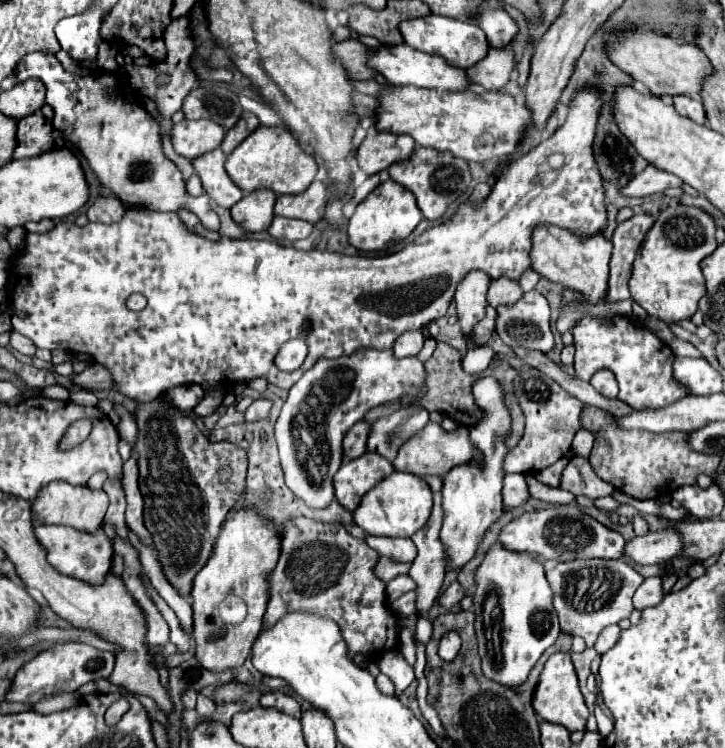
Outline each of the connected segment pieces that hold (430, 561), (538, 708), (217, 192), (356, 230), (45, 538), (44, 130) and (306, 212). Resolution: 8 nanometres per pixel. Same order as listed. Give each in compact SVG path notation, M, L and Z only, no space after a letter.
M436 493L428 523L412 537L412 541L418 547L418 555L412 561L408 575L416 583L418 613L428 611L432 609L432 605L436 605L444 583L444 547L438 537L440 525L442 525L442 507L440 507L440 493Z
M554 653L546 661L544 671L540 675L540 681L538 681L538 687L534 691L532 705L534 705L534 711L536 711L536 715L540 719L560 723L568 731L582 731L586 727L590 711L588 711L588 707L584 703L584 697L582 697L580 689L578 689L578 677L576 677L570 653Z
M214 149L206 155L200 155L192 161L198 177L202 179L202 187L206 191L206 195L216 201L220 207L230 209L232 199L238 201L238 195L242 195L242 191L232 183L232 179L228 177L226 169L224 169L224 161L226 155L222 153L222 149Z
M392 179L380 183L362 201L362 207L364 209L356 209L356 213L350 217L350 223L348 223L348 241L360 251L380 251L390 245L396 245L404 241L422 221L422 213L416 207L414 195Z
M40 525L34 529L34 535L38 543L46 549L48 563L58 569L64 575L82 579L82 581L92 581L92 583L102 583L106 573L112 569L112 545L106 539L102 527L96 533L82 533L72 527L62 527L62 525Z
M32 113L18 121L18 147L14 151L14 159L26 159L42 155L50 149L54 149L54 133L52 123L42 117L42 113Z
M314 181L302 195L280 195L274 205L274 215L318 223L324 217L324 207L326 207L326 185L322 181Z

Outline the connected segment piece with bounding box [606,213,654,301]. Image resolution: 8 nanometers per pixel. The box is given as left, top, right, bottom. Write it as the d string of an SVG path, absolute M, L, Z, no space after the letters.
M636 213L632 219L620 223L612 235L612 259L610 259L610 281L608 281L608 301L622 301L630 299L628 291L628 279L632 273L632 261L634 255L648 233L648 229L654 225L654 217L646 213Z

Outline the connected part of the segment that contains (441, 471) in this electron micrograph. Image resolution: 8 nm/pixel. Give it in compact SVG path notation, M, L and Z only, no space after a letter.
M428 423L416 437L406 441L402 449L398 451L398 457L394 459L394 469L396 471L406 471L418 477L426 475L446 475L452 467L458 467L462 463L468 465L482 465L482 457L478 457L478 449L474 449L470 441L470 429L468 427L458 427L456 431L444 431L438 429L436 423Z

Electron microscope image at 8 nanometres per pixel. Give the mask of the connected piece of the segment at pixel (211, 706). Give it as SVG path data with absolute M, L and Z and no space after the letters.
M198 693L198 703L196 703L196 713L202 717L202 719L210 719L212 713L216 711L216 703L212 699L208 699L206 695Z

